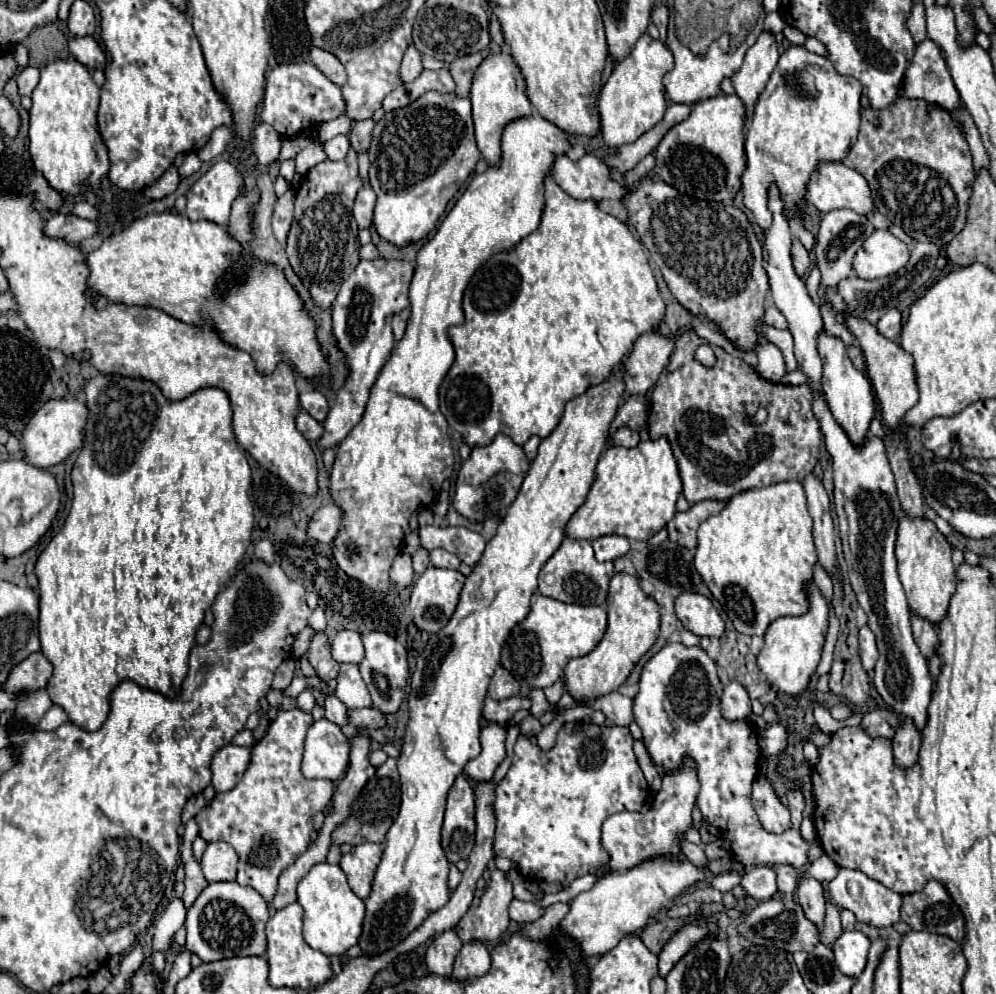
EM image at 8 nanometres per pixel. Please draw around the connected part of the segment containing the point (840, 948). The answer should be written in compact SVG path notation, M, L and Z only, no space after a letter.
M856 929L844 931L832 943L838 969L850 977L858 977L864 971L868 961L868 949L870 949L870 939Z

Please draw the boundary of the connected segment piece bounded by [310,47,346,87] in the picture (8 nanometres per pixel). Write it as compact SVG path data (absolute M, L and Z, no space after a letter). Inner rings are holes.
M312 47L312 49L310 49L310 59L312 59L312 63L314 63L332 83L336 83L336 85L340 85L340 87L346 83L346 71L344 71L342 63L340 63L332 53Z

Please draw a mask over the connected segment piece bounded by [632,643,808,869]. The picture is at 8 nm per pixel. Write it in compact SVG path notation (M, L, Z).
M668 643L662 647L642 669L640 675L640 691L634 697L634 721L642 729L644 745L652 757L652 763L664 773L674 775L684 757L692 759L696 765L696 775L700 781L700 793L696 799L696 807L700 809L706 823L720 831L720 837L730 845L736 861L746 869L756 865L794 865L804 867L808 863L808 843L800 837L798 829L788 829L780 835L768 833L752 807L752 783L758 775L758 731L748 721L730 721L720 713L720 693L722 683L716 675L716 663L702 651L700 647L684 647L682 643Z

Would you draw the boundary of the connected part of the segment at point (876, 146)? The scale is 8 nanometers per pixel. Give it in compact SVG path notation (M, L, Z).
M898 97L894 105L880 111L862 109L860 135L844 159L844 165L852 167L868 181L878 211L894 225L902 227L912 239L944 247L964 229L976 173L968 143L964 137L960 137L960 131L944 109L906 97Z

